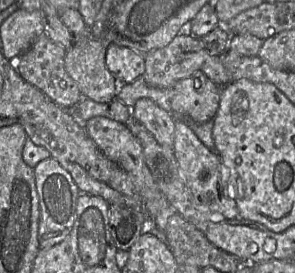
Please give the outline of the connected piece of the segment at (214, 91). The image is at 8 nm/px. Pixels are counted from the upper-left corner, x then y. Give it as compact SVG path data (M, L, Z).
M197 71L172 87L171 110L196 123L212 120L221 98L221 87Z

